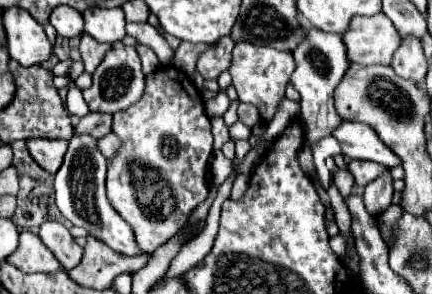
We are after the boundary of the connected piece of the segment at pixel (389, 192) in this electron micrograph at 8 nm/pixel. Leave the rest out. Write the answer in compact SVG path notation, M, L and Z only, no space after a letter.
M387 169L383 171L383 175L379 175L375 181L371 181L365 187L363 199L367 211L375 217L391 205L391 197L393 197L393 179L391 179L391 171Z

